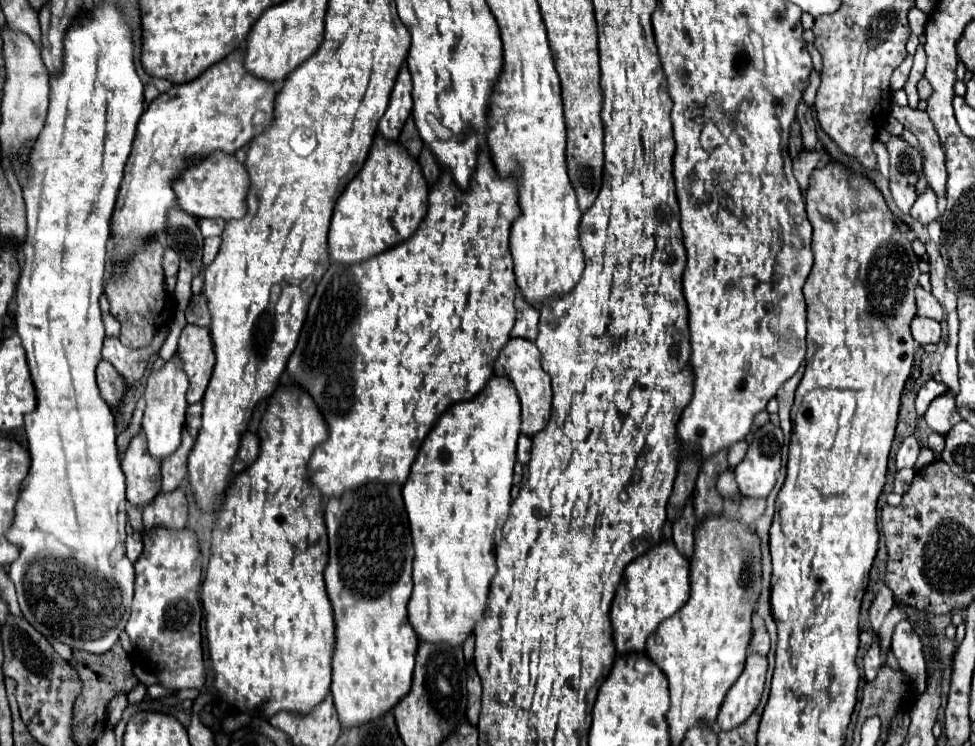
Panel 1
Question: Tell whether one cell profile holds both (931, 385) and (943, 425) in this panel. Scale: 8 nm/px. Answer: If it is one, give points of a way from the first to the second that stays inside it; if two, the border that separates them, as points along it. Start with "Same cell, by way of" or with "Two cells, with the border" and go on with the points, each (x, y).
Two cells, with the border (921, 419), (923, 415), (926, 414), (926, 410), (928, 410), (930, 404), (936, 398), (938, 398), (938, 396), (944, 395), (947, 391), (949, 391)

